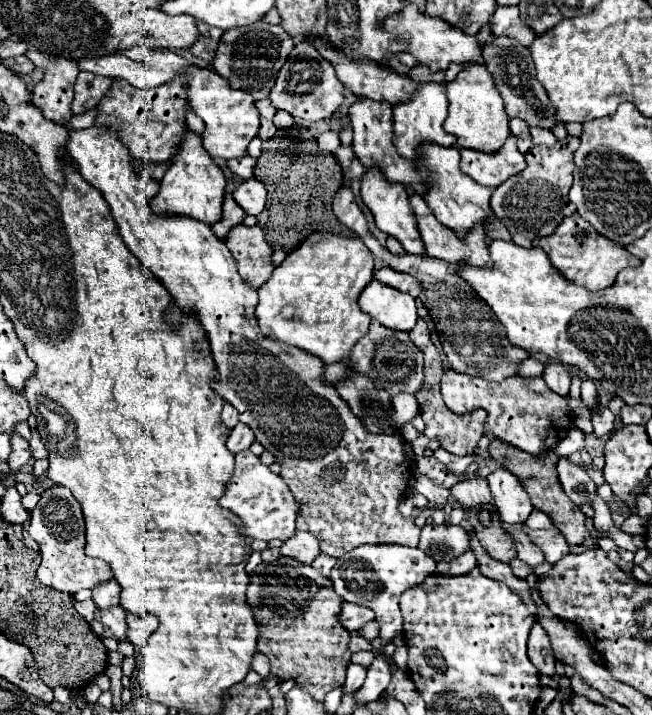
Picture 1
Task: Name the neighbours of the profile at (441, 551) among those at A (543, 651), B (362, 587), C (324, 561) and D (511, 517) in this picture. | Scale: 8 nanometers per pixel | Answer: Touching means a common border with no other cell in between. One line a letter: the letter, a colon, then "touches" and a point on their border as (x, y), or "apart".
A: apart
B: touches (427, 554)
C: apart
D: apart

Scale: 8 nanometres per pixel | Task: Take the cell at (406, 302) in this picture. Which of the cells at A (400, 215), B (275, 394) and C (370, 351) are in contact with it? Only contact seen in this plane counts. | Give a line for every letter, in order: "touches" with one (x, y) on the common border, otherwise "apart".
A: apart
B: apart
C: touches (389, 327)

